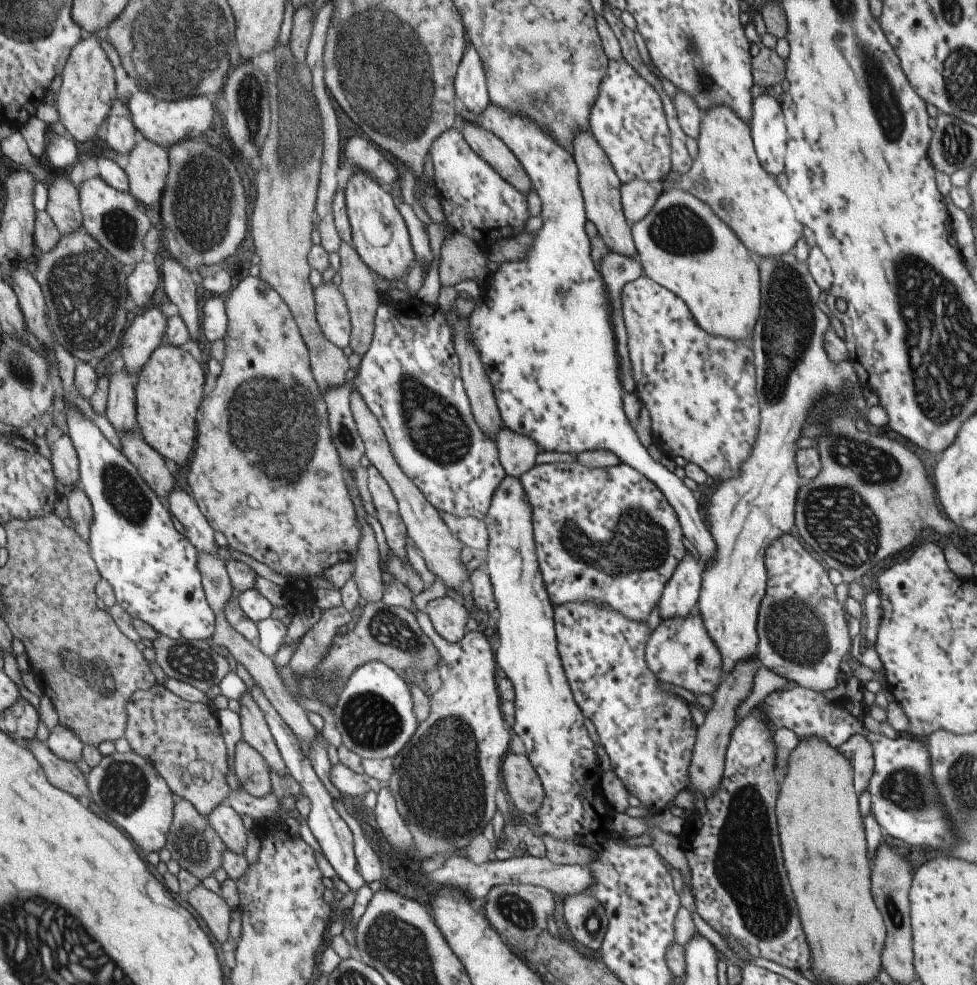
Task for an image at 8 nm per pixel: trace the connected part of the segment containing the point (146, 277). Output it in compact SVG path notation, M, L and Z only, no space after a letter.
M137 262L133 271L125 276L126 295L129 296L135 306L148 304L155 288L159 284L159 272L151 262Z

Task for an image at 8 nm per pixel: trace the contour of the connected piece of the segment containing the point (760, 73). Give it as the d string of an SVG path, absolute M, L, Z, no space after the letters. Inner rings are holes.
M761 46L758 54L751 57L751 74L758 86L773 88L777 82L781 82L781 78L786 78L784 61L773 49Z

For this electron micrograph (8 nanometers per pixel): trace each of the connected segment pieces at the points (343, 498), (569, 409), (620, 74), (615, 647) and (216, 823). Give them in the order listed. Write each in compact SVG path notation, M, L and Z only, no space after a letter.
M248 275L239 281L237 286L231 292L229 291L229 296L224 300L224 308L227 318L227 330L222 338L225 352L223 352L224 357L220 362L221 370L216 376L213 390L206 396L202 396L198 408L197 434L195 435L191 462L189 462L189 472L185 476L189 490L191 490L190 494L197 504L199 512L209 522L209 526L215 532L225 536L227 549L231 548L241 552L241 554L247 554L249 558L271 568L273 572L289 576L289 578L299 578L299 576L309 580L321 578L323 577L323 570L327 570L336 562L353 560L356 556L359 538L361 538L361 530L359 530L359 524L355 518L349 490L345 486L344 470L339 460L339 454L337 454L335 446L331 444L324 398L319 392L313 376L311 376L308 350L289 308L281 300L281 296L269 284L265 284L265 280L261 280L259 276Z
M492 101L479 116L467 114L467 120L492 132L509 148L541 201L542 226L535 232L525 258L498 264L497 270L491 272L490 282L479 285L480 294L472 300L473 310L467 316L473 344L493 386L502 426L515 434L525 434L541 451L574 455L599 449L613 452L618 462L634 468L659 488L675 511L683 536L697 551L698 561L707 564L715 554L715 544L699 517L697 500L682 480L647 454L637 440L634 425L627 420L622 409L624 389L617 378L618 356L607 312L607 294L604 282L593 266L590 242L585 235L584 202L572 154L565 152L565 148L539 128L539 124L529 120L529 116L509 112L509 108L497 108Z
M623 58L608 60L605 76L597 88L597 98L589 106L589 130L593 134L605 156L609 158L621 183L641 178L645 182L661 181L669 172L671 162L671 144L669 144L669 126L658 95L657 88L642 76L639 76Z
M589 602L553 606L552 619L557 652L573 700L595 727L611 770L629 794L641 802L641 806L653 812L669 809L679 791L689 786L687 771L697 730L687 700L661 690L657 678L645 664L645 643L651 634L646 620L629 620L613 608L597 608Z
M221 802L207 816L207 822L213 832L219 836L227 850L241 854L245 850L246 830L239 813L226 802Z

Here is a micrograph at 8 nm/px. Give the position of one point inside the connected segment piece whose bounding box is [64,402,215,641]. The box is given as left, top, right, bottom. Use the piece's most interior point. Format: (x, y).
(152, 569)

